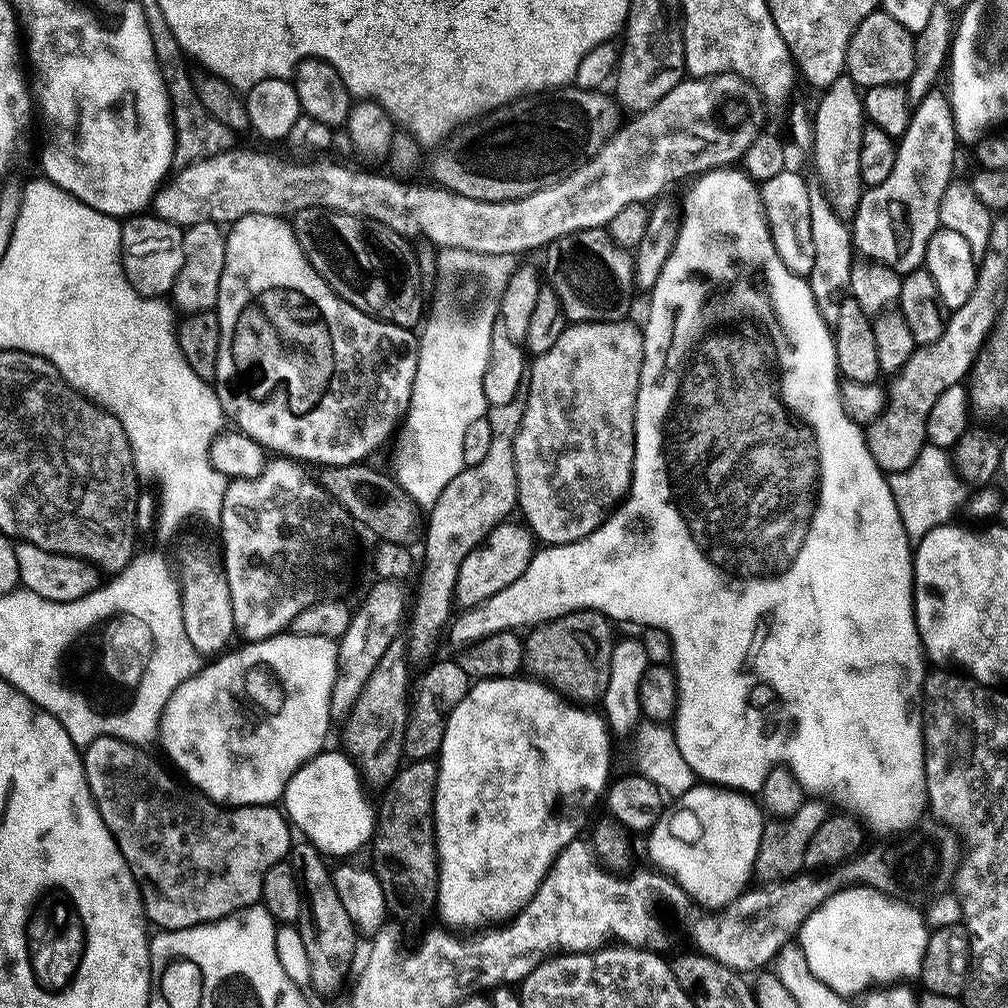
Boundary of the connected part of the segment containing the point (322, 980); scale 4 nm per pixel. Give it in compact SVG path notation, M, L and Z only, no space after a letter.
M307 842L293 843L288 849L286 863L294 870L296 881L300 887L300 919L298 927L302 934L302 946L306 946L306 954L310 957L311 987L324 992L332 988L348 972L348 963L356 948L358 931L352 924L350 915L342 906L341 899L332 881L333 873L326 863L325 857L312 844Z

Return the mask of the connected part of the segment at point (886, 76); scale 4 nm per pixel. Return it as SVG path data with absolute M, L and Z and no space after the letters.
M877 10L866 18L862 18L858 30L854 30L850 38L850 46L846 50L846 62L844 63L846 75L861 90L891 84L904 86L907 85L910 74L914 74L916 53L914 33L906 30L902 22L890 18L890 14Z

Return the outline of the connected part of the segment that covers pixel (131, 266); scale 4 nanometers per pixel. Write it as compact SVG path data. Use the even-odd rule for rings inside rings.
M137 214L127 217L120 229L120 262L124 265L126 278L143 296L164 298L171 293L174 282L178 278L178 270L182 270L184 261L185 229L179 224L170 224L155 214Z

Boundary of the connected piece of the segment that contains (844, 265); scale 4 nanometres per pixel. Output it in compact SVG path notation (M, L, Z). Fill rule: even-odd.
M809 187L808 193L810 194L810 236L814 238L814 266L806 279L822 318L828 325L834 326L838 322L838 310L849 295L850 274L854 267L852 230L834 211L823 187Z

